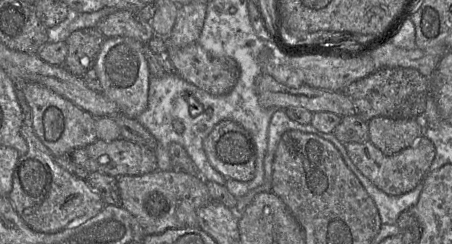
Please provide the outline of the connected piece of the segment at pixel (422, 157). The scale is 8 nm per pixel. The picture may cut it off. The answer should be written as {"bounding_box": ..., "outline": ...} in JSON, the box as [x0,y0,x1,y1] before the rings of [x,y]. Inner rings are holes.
{"bounding_box":[345,136,436,196],"outline":[[[422,136],[414,145],[391,156],[383,154],[370,140],[365,143],[351,142],[345,145],[348,156],[358,170],[377,188],[393,196],[408,193],[423,182],[436,156],[433,142],[425,136]]]}

